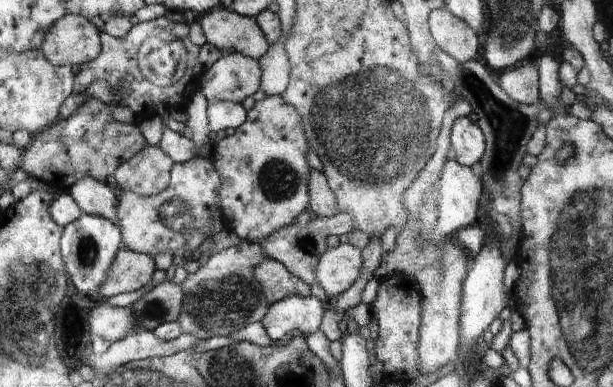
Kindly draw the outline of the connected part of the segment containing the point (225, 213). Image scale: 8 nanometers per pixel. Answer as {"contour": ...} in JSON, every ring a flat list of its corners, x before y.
{"contour":[[281,95,265,96,261,100,258,100,254,106,247,111,246,121,236,129,235,134,226,136,221,141,213,143,211,158,213,160,213,166,221,177,221,221,224,224,224,228,234,231,242,240,261,244,263,241,266,241,266,238,272,232,278,231,296,222,296,217,298,217,302,211,309,209,309,175,312,169,306,160,306,154,309,150,309,143,305,136,300,114,294,106,288,105]]}

